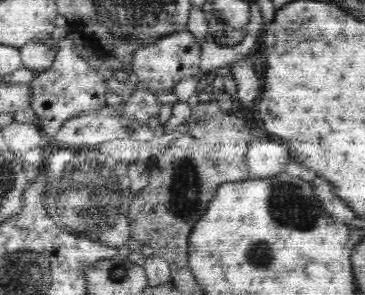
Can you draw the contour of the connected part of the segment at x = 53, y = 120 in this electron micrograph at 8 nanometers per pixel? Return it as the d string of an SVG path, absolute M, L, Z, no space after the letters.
M71 33L59 42L59 49L55 53L55 60L50 68L45 71L35 71L32 80L31 103L34 114L39 118L39 125L42 126L44 134L54 140L59 126L68 117L78 115L86 108L97 107L108 104L106 94L108 86L106 80L98 74L98 69L88 64L86 53L79 49L80 42Z

